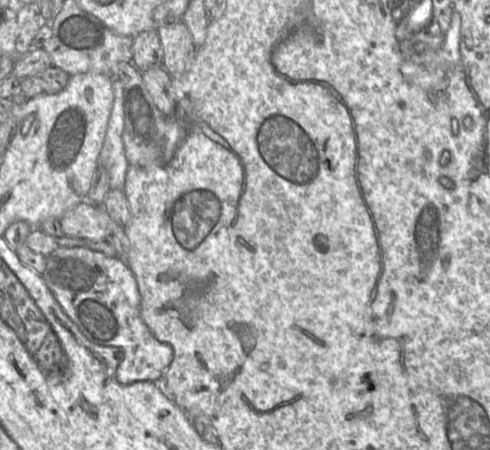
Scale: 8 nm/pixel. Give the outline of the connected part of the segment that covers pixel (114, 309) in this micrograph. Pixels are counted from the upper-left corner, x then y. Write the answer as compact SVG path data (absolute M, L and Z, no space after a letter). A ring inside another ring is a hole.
M59 247L47 257L42 277L63 311L86 338L98 345L115 346L123 350L123 358L115 372L117 381L126 384L141 380L157 381L163 377L173 359L173 348L157 340L143 321L137 282L124 260L108 257L87 247Z

